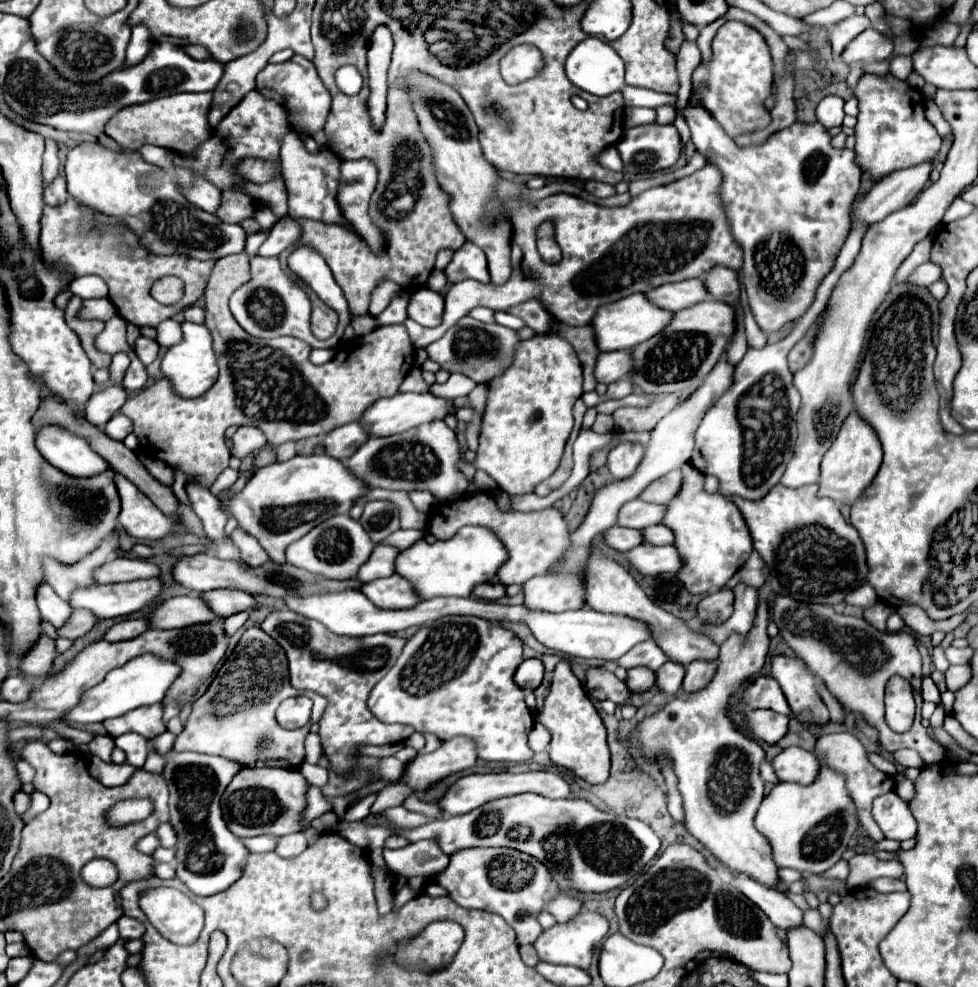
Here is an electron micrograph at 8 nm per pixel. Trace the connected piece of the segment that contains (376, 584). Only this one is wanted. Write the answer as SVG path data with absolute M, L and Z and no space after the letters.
M391 574L387 578L379 578L373 582L363 584L361 592L379 608L387 610L399 610L399 608L411 608L419 602L419 598L413 594L411 584L399 576Z

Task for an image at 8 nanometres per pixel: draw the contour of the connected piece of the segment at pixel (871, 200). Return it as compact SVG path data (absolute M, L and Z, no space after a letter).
M925 162L887 174L883 180L879 180L879 184L871 188L867 196L853 202L851 220L859 218L867 224L875 224L891 212L905 208L923 190L925 182L929 180L931 168L931 162Z

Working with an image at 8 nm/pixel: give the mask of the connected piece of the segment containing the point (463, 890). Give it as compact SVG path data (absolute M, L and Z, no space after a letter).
M467 848L467 850L459 850L451 856L449 866L433 880L439 886L443 886L451 898L455 898L455 902L459 906L467 906L467 908L481 908L481 910L489 910L499 914L515 932L517 932L517 940L519 944L533 944L539 934L543 932L543 928L537 922L537 914L543 910L545 906L545 892L549 888L551 882L551 874L547 872L547 866L539 860L535 860L533 856L527 856L525 852L513 850L513 848Z

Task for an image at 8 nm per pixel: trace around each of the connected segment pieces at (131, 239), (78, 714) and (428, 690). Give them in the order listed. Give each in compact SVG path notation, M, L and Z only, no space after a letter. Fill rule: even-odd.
M73 198L61 206L45 206L39 244L41 260L49 264L49 268L67 266L73 276L101 276L109 286L109 298L117 306L117 312L135 326L157 326L159 322L191 306L197 298L203 296L209 272L215 264L213 260L199 262L185 256L155 256L139 244L137 236L123 224L123 220L93 212ZM69 232L75 234L69 236ZM163 276L185 278L185 302L165 306L151 296L151 284Z
M137 656L129 660L125 666L111 670L105 676L105 680L99 682L95 688L89 688L83 694L83 700L65 715L64 720L83 724L103 722L105 718L123 716L125 712L135 710L139 706L157 704L163 700L165 690L177 676L179 676L177 664L171 664L169 660L159 660L157 656Z
M445 616L441 620L435 620L435 624L425 624L417 634L413 634L409 638L409 642L403 648L403 654L399 656L397 664L387 672L387 676L371 690L369 696L369 710L383 722L399 722L399 724L409 724L413 726L417 732L431 732L435 734L439 740L451 740L455 736L467 736L471 740L475 740L477 748L479 748L479 756L487 762L529 762L533 758L533 750L527 744L527 736L535 724L531 710L527 708L525 700L523 700L523 690L513 682L513 674L517 670L517 666L523 662L523 642L511 632L511 630L503 630L497 624L491 624L487 620L475 618L475 616Z

